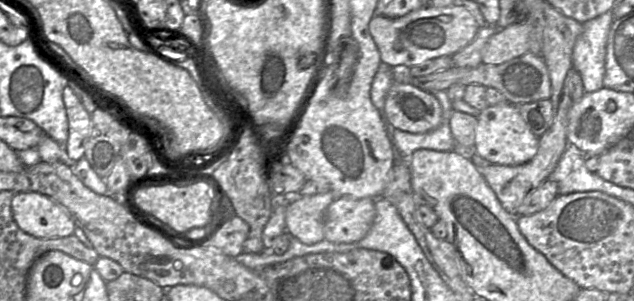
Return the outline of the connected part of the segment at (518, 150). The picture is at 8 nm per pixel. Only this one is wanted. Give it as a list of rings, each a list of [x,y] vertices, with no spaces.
[[[499,103],[488,106],[477,116],[474,151],[490,164],[518,166],[529,162],[537,153],[539,138],[535,136],[516,106],[511,103]]]

